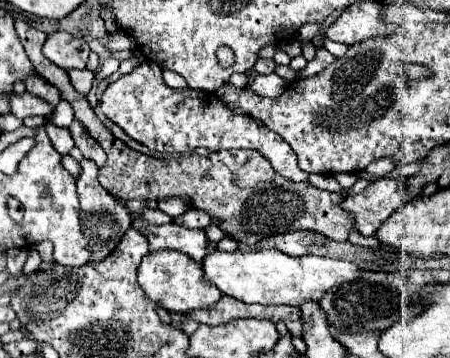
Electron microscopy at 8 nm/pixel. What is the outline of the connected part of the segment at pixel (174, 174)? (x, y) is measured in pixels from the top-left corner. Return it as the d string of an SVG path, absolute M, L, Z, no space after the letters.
M31 25L29 29L17 29L17 33L37 75L59 89L61 99L69 101L69 105L73 107L75 119L107 153L107 167L99 171L99 185L103 185L103 189L107 189L111 195L119 199L141 197L155 201L169 197L183 197L189 201L193 209L205 211L213 221L221 223L219 229L225 231L225 235L251 247L265 237L289 233L289 231L315 231L331 241L347 241L353 229L353 221L349 219L349 213L341 209L341 201L343 201L341 193L317 189L309 181L305 183L287 181L285 177L279 177L279 173L273 171L271 163L265 157L261 157L257 151L231 149L209 155L189 155L189 157L181 155L177 159L153 159L129 149L123 141L115 139L105 129L105 125L97 119L97 115L89 107L87 99L73 89L67 71L59 69L57 65L53 65L43 57L41 47L47 39L47 33L37 31Z

